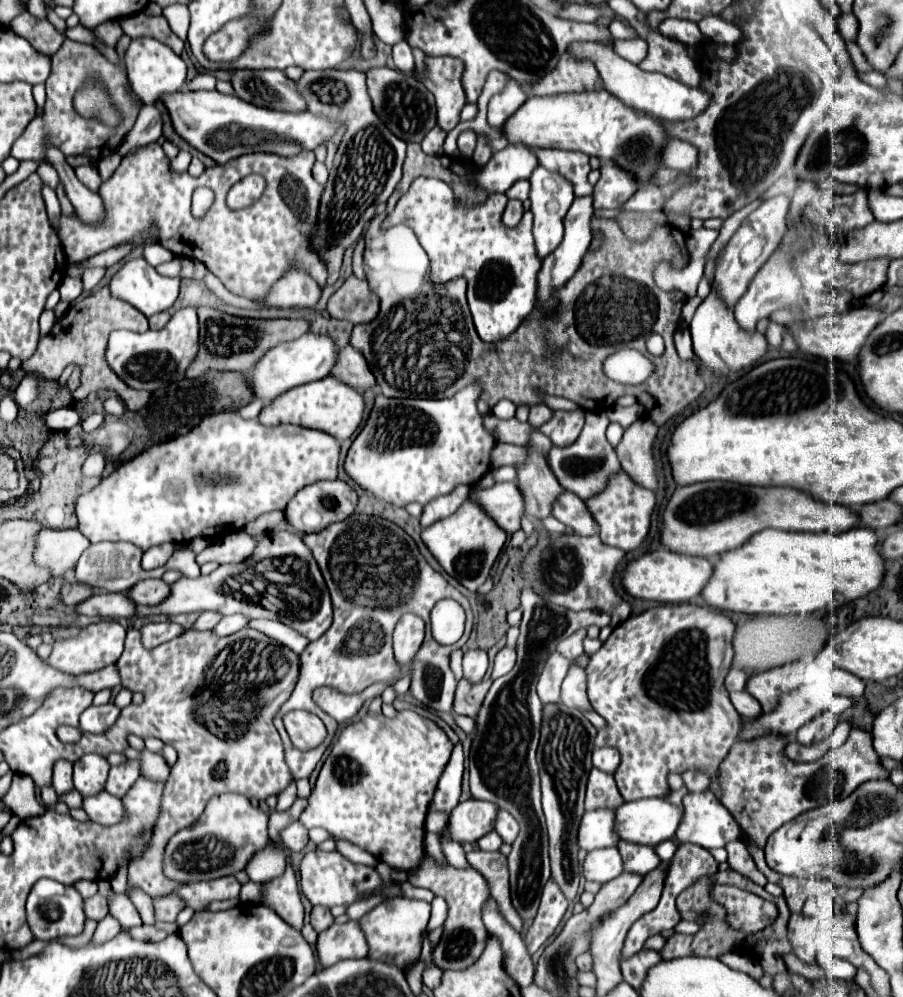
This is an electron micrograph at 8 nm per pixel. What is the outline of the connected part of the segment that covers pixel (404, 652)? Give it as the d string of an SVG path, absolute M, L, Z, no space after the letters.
M404 614L394 630L394 654L406 668L424 640L424 622L414 614Z

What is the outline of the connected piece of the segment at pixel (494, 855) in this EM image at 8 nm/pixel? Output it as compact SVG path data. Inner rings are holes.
M474 850L468 854L468 862L472 868L476 868L488 882L492 898L498 902L502 916L516 928L522 930L522 920L518 918L518 912L514 910L510 902L510 888L508 888L508 866L506 856L500 852L484 852Z

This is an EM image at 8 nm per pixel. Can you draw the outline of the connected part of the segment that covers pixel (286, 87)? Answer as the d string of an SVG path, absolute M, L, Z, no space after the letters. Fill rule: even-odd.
M236 70L232 86L238 98L260 108L282 112L308 110L304 98L296 92L296 82L280 70Z

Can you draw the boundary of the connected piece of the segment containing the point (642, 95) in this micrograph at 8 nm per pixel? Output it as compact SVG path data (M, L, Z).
M572 42L566 48L576 60L590 60L598 70L602 88L624 104L636 110L646 110L660 120L688 120L704 112L710 102L710 94L700 88L690 88L678 80L672 80L660 72L644 72L636 64L620 58L614 52L614 44L592 44L592 42Z

